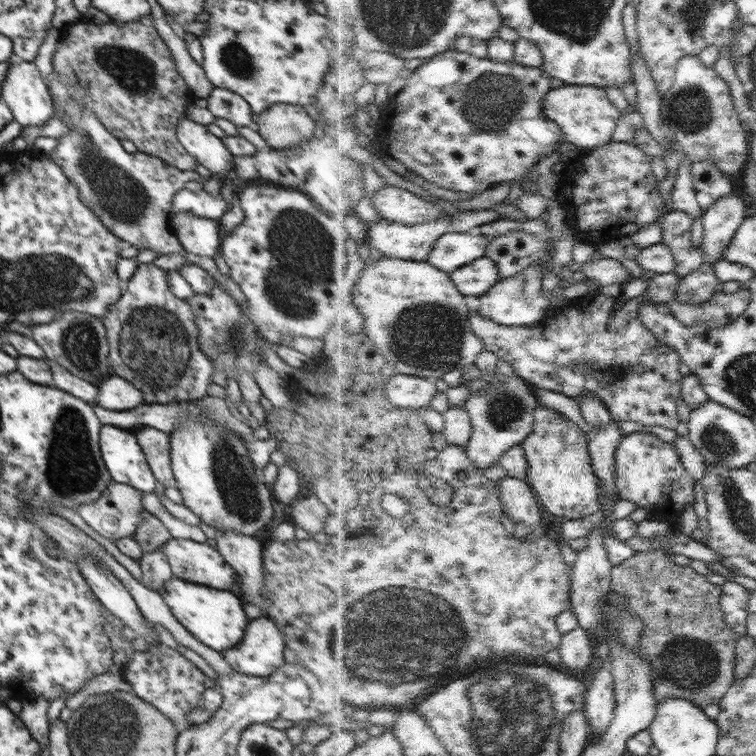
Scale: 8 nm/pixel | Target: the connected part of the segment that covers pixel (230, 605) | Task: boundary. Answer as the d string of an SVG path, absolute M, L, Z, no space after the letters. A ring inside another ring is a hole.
M173 576L157 592L164 598L172 615L202 644L222 652L234 649L236 644L240 644L240 640L244 638L249 620L243 610L242 602L232 591L216 590L209 586L183 581Z

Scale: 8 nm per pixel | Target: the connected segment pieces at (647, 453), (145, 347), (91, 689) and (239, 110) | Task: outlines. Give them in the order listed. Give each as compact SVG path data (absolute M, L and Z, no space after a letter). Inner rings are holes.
M643 431L624 436L617 450L617 486L621 499L635 503L639 509L649 509L651 518L678 527L678 520L698 502L696 483L675 443Z
M140 264L130 280L123 283L118 302L108 306L101 320L106 328L110 364L116 376L130 380L144 392L144 404L168 405L168 402L197 400L206 396L206 387L215 371L212 359L202 351L198 341L198 327L194 321L194 309L185 300L176 298L168 285L168 271L154 264Z
M106 672L88 680L80 690L73 694L70 700L66 700L66 706L73 712L89 697L102 693L114 694L116 691L133 692L133 689L125 680L123 673Z
M214 87L207 98L207 104L214 117L226 119L237 127L255 127L250 105L239 94L222 87Z

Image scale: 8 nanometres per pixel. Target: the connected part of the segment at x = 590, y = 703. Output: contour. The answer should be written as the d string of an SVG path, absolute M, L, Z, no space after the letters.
M602 667L593 673L593 681L588 689L586 714L592 723L592 732L600 736L608 732L616 716L615 676L609 667Z

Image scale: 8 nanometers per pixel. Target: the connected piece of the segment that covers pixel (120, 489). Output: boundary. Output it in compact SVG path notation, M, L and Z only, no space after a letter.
M113 480L97 502L81 505L76 511L94 532L112 541L112 543L116 543L116 540L120 538L133 537L135 534L144 510L141 496L143 496L142 492L136 488Z

